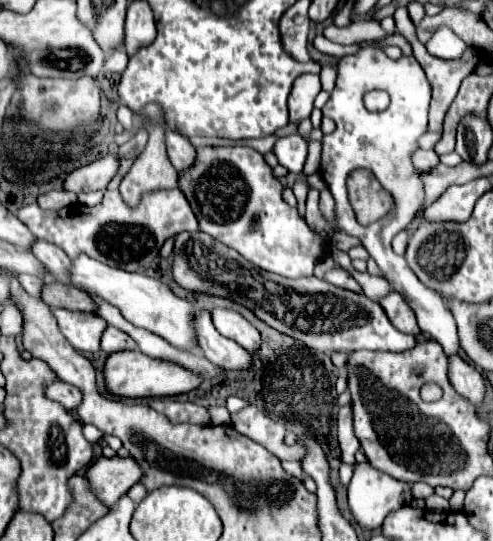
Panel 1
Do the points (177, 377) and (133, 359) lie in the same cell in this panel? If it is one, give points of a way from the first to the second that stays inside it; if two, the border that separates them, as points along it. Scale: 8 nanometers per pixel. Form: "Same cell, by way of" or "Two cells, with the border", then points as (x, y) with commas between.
Same cell, by way of (153, 373)

